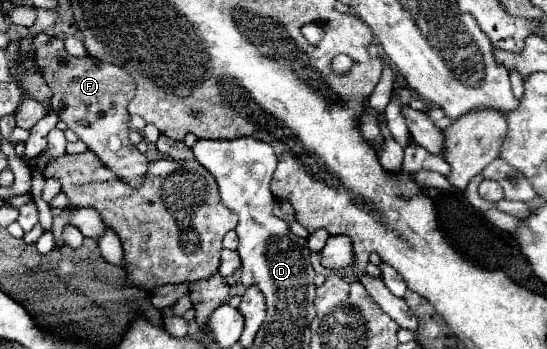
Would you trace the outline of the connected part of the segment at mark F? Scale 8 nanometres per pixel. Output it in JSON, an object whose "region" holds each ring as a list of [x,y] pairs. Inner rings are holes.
{"region":[[[38,33],[30,39],[32,59],[36,61],[44,81],[52,91],[50,107],[52,111],[72,129],[90,151],[94,151],[106,167],[118,173],[120,179],[138,187],[146,173],[148,157],[142,155],[128,139],[130,133],[130,115],[128,103],[134,99],[136,81],[122,67],[84,55],[72,57],[64,51],[62,39],[48,33]]]}

